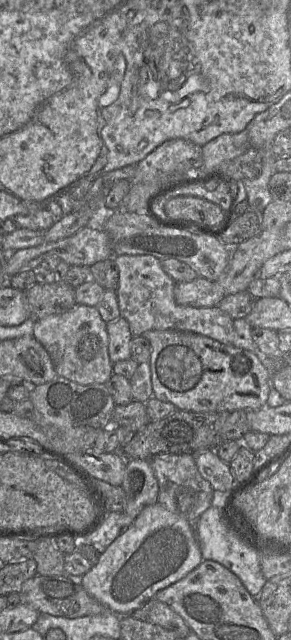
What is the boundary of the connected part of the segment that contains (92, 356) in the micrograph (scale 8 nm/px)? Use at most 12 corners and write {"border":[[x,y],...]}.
{"border":[[75,305],[35,320],[58,376],[89,385],[113,374],[106,323]]}

